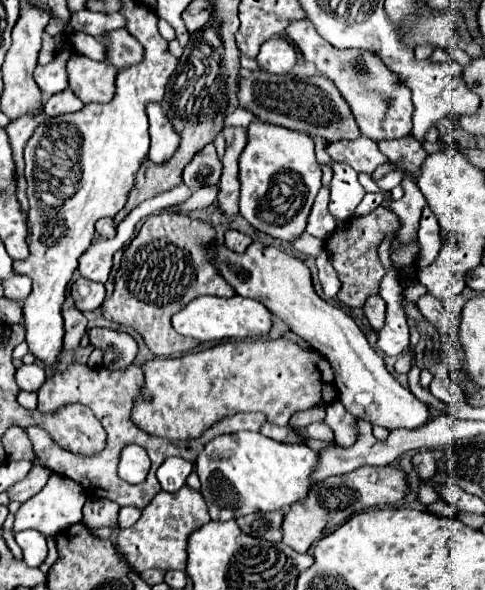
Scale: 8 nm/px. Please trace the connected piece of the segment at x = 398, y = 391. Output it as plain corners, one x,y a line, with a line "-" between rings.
253,242
245,254
235,254
223,244
217,244
215,266
239,296
247,296
265,304
287,324
291,332
311,344
311,348
325,354
335,372
339,400
351,416
387,430
415,430
431,420
429,408
387,372
383,358
369,346
355,320
317,296
311,284
311,270
305,266
305,262
285,254
275,246

